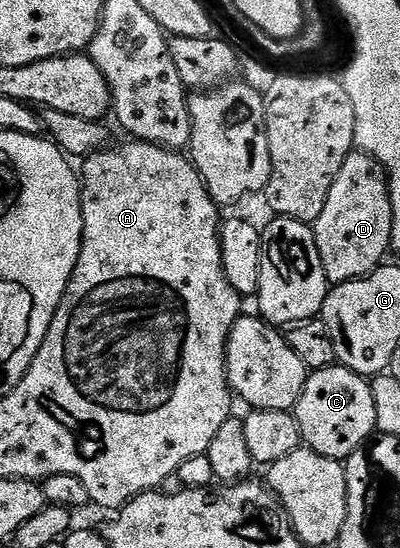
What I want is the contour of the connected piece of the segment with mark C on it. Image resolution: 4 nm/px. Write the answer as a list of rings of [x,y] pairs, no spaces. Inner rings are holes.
[[[331,366],[311,371],[307,375],[306,385],[300,394],[298,404],[292,411],[295,418],[298,419],[303,445],[324,458],[345,462],[350,459],[357,448],[367,443],[376,432],[376,402],[372,402],[370,380],[350,368]]]

